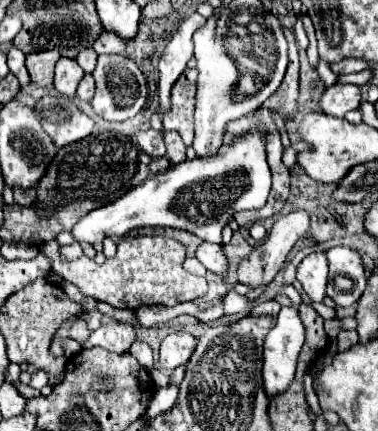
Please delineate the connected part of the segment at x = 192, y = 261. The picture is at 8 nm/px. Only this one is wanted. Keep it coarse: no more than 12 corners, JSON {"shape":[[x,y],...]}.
{"shape":[[196,257],[186,258],[184,269],[196,276],[204,276],[206,268]]}

